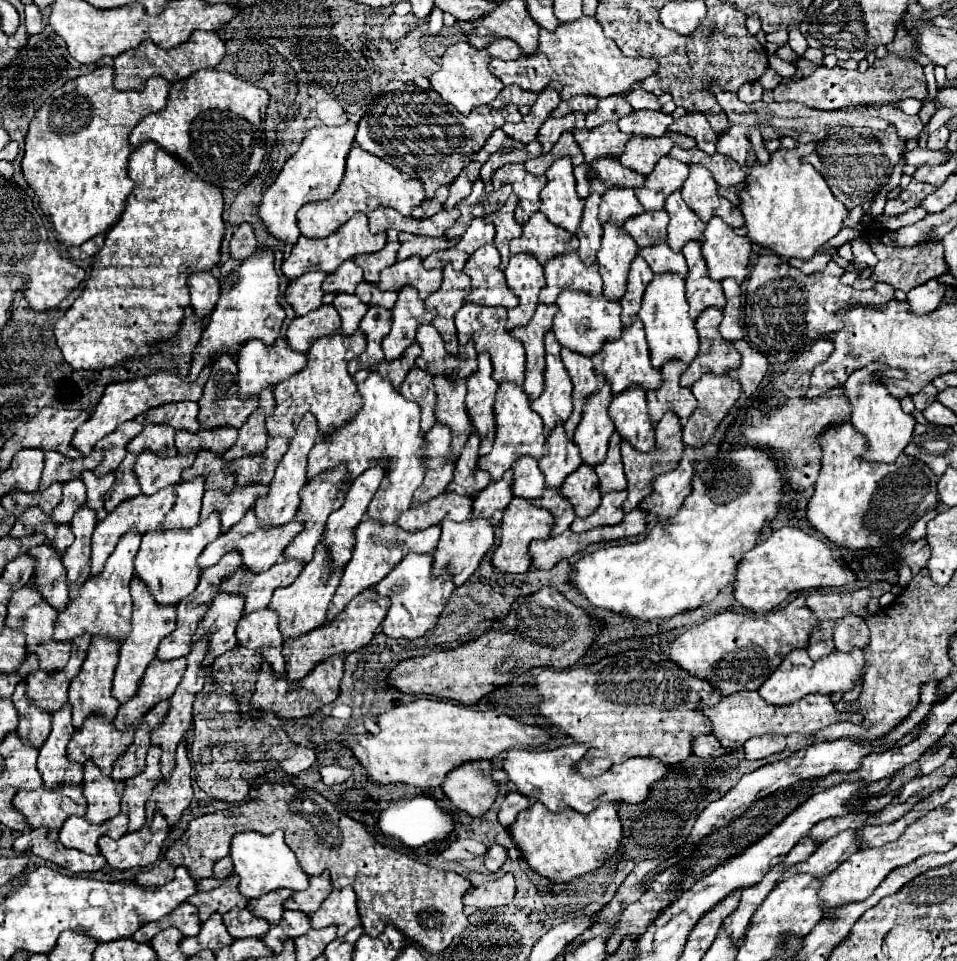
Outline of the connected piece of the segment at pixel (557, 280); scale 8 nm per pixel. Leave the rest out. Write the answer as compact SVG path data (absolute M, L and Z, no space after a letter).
M577 251L561 253L551 257L545 263L545 281L547 285L541 289L539 301L545 303L555 303L557 293L565 287L573 289L587 289L597 297L597 293L603 291L603 281L599 275L599 265L585 265Z

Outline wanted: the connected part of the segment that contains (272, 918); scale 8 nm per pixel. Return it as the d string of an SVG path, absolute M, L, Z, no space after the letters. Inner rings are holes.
M277 889L273 893L267 893L259 899L251 899L247 903L247 909L257 915L257 917L263 917L269 921L269 925L277 925L277 921L281 919L283 915L283 901L291 895L293 891L291 889Z

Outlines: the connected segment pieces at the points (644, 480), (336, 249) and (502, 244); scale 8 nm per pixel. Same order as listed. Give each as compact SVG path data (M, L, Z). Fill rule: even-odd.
M667 411L663 415L663 419L657 423L657 443L655 443L653 451L643 453L643 451L635 449L629 441L621 441L621 457L623 457L623 465L625 465L625 477L629 481L629 485L627 485L629 497L623 503L623 511L635 509L645 499L645 495L649 495L649 481L653 477L677 467L677 461L683 455L683 447L685 445L683 445L683 439L681 439L681 423L679 423L679 417L673 411Z
M357 213L355 217L351 217L341 229L337 229L333 235L325 237L325 239L307 239L307 237L299 237L299 241L293 245L291 253L283 259L283 273L293 281L295 277L299 277L301 273L305 273L307 269L321 269L325 273L333 273L333 269L337 269L345 259L355 257L357 253L373 253L379 251L385 245L387 235L385 233L377 233L373 235L369 231L367 225L367 215L365 213Z
M511 193L509 199L505 201L505 205L499 211L495 211L493 215L489 215L489 219L491 219L491 223L495 225L495 231L497 231L493 241L495 241L497 249L501 251L503 267L509 259L509 241L515 239L515 237L521 237L521 225L513 217L515 207L517 207L517 197L515 197L515 193Z

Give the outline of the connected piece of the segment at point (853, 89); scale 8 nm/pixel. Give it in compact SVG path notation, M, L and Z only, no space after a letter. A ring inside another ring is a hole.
M887 55L885 59L877 59L865 73L859 69L849 71L843 67L817 67L809 77L793 79L787 85L777 85L773 89L775 101L797 101L813 109L821 111L833 111L833 109L845 109L855 105L883 105L883 103L899 103L907 97L923 101L927 95L925 75L923 67L915 65L911 61L899 59L897 55Z

